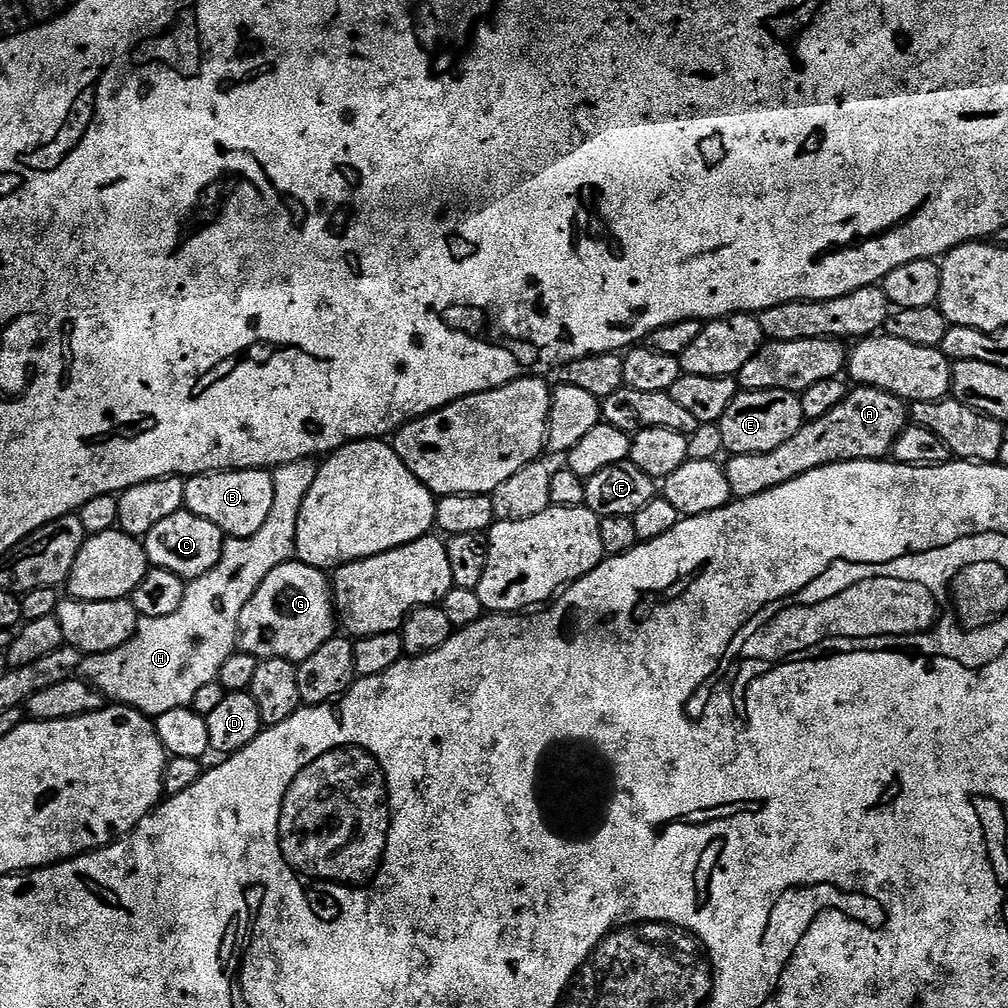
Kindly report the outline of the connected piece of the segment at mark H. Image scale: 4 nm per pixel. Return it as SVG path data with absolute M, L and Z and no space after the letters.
M309 458L275 469L272 472L274 506L270 506L270 514L262 525L262 530L258 530L258 534L250 534L250 538L225 539L224 553L222 558L218 558L218 566L196 580L187 581L182 606L178 606L170 618L139 617L134 634L122 646L102 654L85 655L81 659L79 679L98 689L109 701L125 704L127 708L136 708L149 718L166 714L166 710L189 707L194 694L198 694L202 686L217 683L222 662L226 662L226 658L237 651L240 619L246 602L254 598L254 590L262 586L270 570L278 570L278 566L287 564L295 557L298 514L302 510L306 494L310 494L310 486L314 486L317 467L317 461Z

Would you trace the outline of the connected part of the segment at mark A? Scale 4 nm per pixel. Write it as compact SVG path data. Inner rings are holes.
M856 386L830 414L810 420L782 446L762 454L729 455L724 464L726 482L737 500L754 498L766 490L774 490L810 470L847 460L882 460L891 453L896 439L910 423L910 408L894 394L877 388Z

